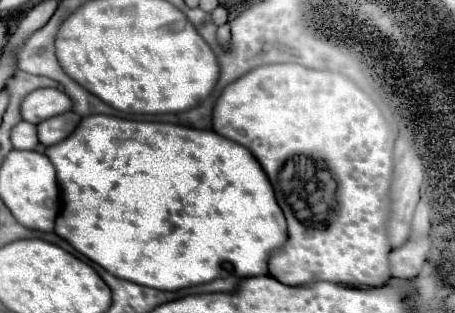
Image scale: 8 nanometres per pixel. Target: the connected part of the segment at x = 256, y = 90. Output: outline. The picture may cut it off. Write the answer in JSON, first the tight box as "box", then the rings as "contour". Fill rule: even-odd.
{"box":[212,63,394,287],"contour":[[[290,63],[262,65],[262,67],[246,73],[238,81],[230,83],[222,91],[222,95],[218,97],[214,111],[212,111],[212,125],[214,125],[216,133],[244,145],[246,149],[250,149],[254,153],[254,157],[262,163],[262,169],[266,171],[266,175],[274,187],[276,201],[286,215],[288,239],[268,259],[268,269],[270,269],[272,277],[278,275],[278,279],[286,285],[306,285],[312,281],[330,281],[330,283],[338,283],[338,285],[368,285],[368,287],[380,287],[390,279],[388,253],[392,247],[390,247],[388,235],[386,235],[386,219],[388,219],[388,211],[390,211],[388,191],[390,191],[392,169],[394,169],[394,163],[392,163],[394,131],[388,125],[388,121],[382,117],[382,111],[378,109],[378,105],[354,81],[350,81],[346,75],[340,75],[340,73],[314,71],[314,69],[306,69],[302,65],[294,65],[294,63],[292,65]]]}

